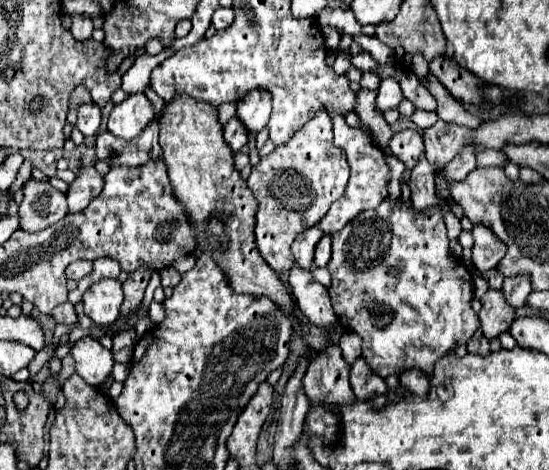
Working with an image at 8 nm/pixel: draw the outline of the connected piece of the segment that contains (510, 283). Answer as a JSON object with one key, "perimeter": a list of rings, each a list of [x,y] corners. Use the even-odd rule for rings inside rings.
{"perimeter":[[[518,274],[518,276],[506,276],[502,292],[506,294],[506,300],[510,302],[512,308],[520,308],[526,304],[528,294],[532,292],[532,282],[528,274]]]}

